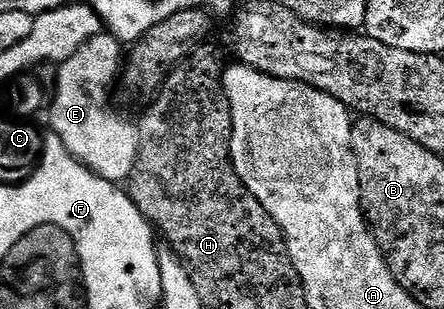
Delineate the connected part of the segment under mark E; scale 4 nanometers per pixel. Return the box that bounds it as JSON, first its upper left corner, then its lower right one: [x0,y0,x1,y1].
[54,32,139,184]

